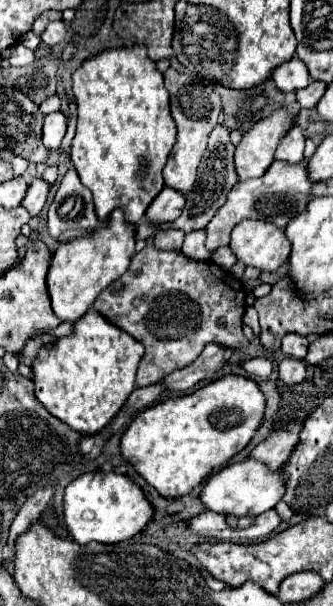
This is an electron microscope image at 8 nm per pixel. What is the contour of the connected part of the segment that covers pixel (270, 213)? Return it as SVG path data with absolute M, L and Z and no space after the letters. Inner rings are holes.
M272 162L272 166L260 178L236 182L236 186L228 194L226 204L216 212L216 216L206 226L206 234L208 234L206 248L208 248L208 252L214 252L220 246L228 246L232 228L244 218L268 220L280 228L286 228L286 224L296 214L300 214L304 210L304 206L310 202L310 188L312 186L314 186L314 182L308 180L306 162L300 162L296 166L290 166L284 162Z

